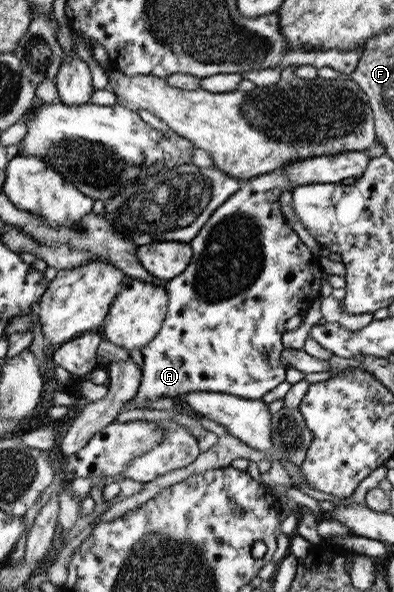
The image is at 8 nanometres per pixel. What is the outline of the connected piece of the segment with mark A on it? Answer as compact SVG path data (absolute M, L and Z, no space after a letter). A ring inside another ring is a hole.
M280 172L266 173L251 178L240 187L240 191L230 195L222 203L222 206L218 207L213 215L210 215L210 219L200 229L198 235L189 242L193 253L192 261L188 263L188 267L182 271L181 275L166 282L169 299L167 314L158 335L141 348L143 376L136 395L129 403L148 403L148 401L152 401L156 397L174 397L180 400L182 395L193 393L193 391L211 391L212 393L236 395L244 399L261 400L263 395L266 395L268 391L272 391L274 387L278 387L285 380L287 367L281 360L281 353L285 348L282 343L283 333L285 332L284 325L286 325L286 321L290 317L301 314L302 311L308 311L313 305L318 304L323 277L323 270L318 261L319 257L314 256L306 244L300 240L298 234L287 224L281 211L279 199L282 192L284 192L285 188L290 188L292 191L294 187Z

